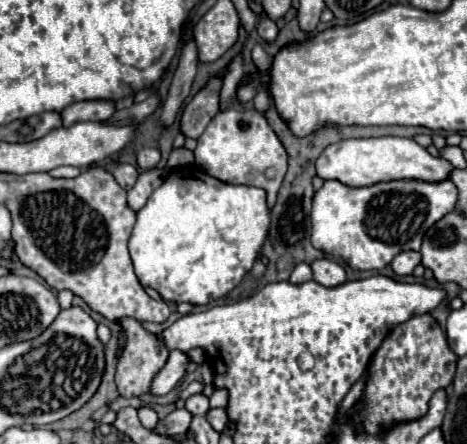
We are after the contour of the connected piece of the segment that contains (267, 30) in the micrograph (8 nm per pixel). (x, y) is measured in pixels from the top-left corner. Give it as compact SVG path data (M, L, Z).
M263 16L259 20L259 24L257 24L257 34L261 36L261 40L273 44L275 38L277 38L277 34L279 34L279 28L277 28L277 24L273 20L269 20L267 16Z

